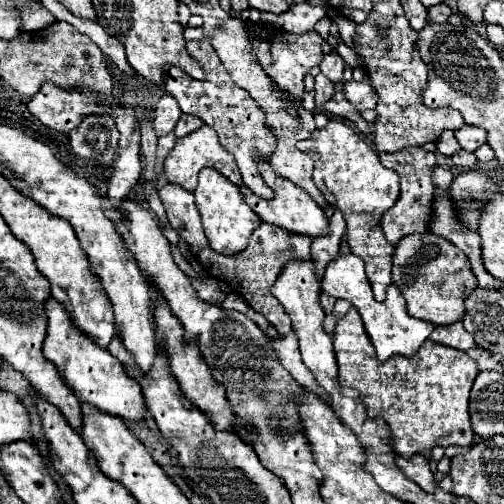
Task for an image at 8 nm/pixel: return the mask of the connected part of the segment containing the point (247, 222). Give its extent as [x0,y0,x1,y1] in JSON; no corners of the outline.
[194,167,262,255]

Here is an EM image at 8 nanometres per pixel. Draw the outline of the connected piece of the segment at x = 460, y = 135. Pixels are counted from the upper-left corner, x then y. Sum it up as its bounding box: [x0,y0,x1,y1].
[456,125,488,151]

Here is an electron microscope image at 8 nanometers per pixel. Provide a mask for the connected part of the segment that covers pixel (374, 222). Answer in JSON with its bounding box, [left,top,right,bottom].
[298,119,398,301]

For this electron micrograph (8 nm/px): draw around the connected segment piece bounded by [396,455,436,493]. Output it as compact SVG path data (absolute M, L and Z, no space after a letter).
M396 455L396 465L402 469L402 473L408 479L412 479L424 491L432 493L436 489L436 483L434 483L432 473L428 469L428 461L422 455L412 455L412 457L400 457L400 455Z

